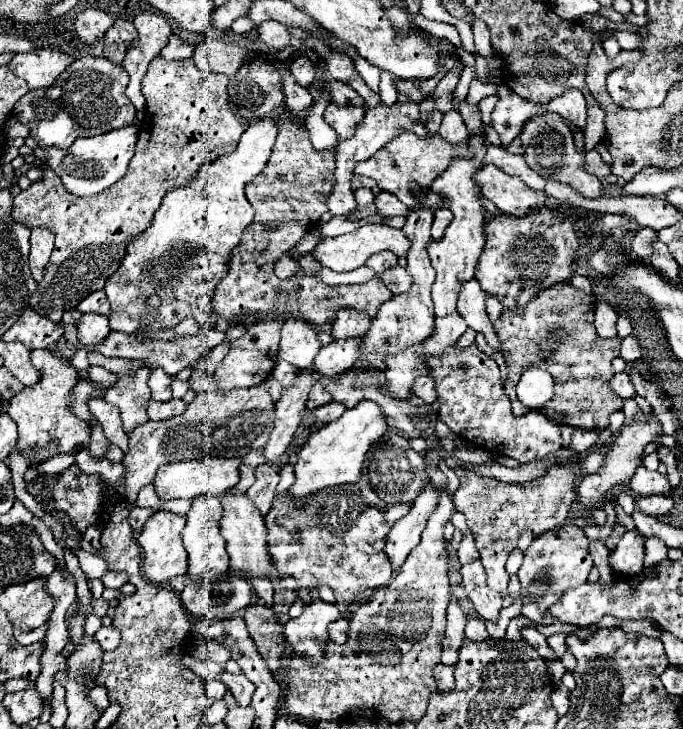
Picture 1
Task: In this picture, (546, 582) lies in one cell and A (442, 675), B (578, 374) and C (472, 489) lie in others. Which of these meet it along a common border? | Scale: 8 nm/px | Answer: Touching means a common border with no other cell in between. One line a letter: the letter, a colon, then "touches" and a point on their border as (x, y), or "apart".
A: apart
B: apart
C: touches (551, 530)

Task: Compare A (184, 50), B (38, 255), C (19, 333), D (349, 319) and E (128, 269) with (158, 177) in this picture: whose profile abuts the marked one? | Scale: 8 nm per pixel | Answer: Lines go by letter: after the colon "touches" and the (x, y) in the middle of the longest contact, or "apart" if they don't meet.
A: touches (174, 60)
B: touches (52, 248)
C: touches (43, 315)
D: apart
E: touches (162, 200)

